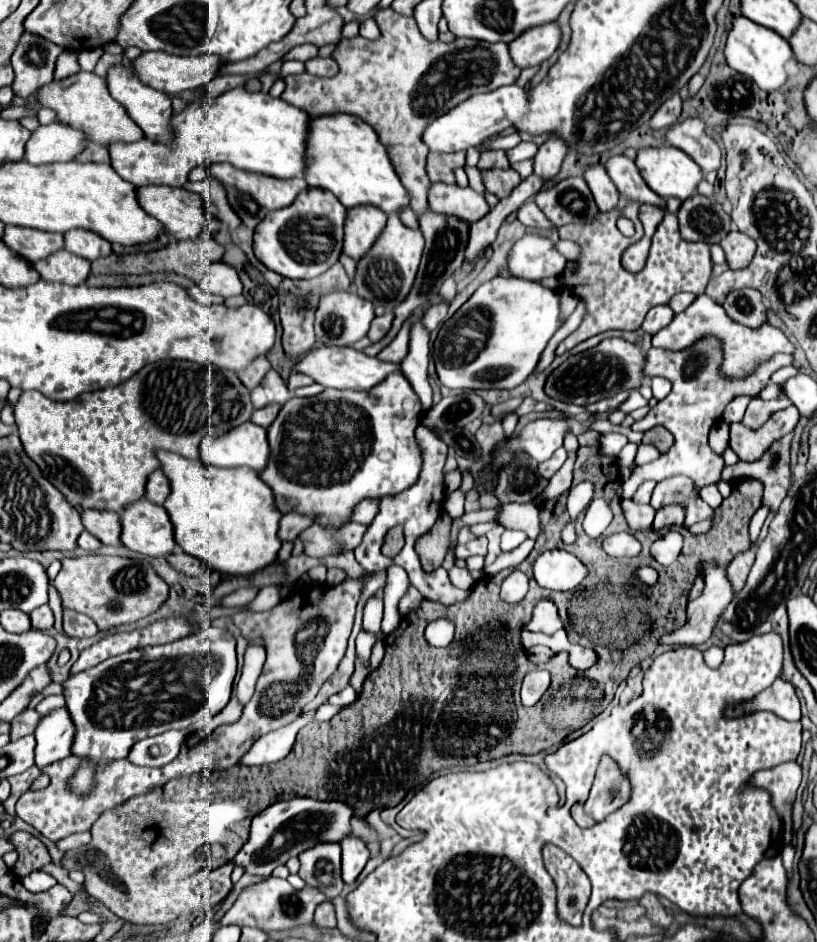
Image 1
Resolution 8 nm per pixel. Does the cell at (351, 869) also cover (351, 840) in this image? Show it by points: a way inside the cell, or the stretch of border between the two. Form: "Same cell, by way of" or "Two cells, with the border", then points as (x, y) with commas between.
Same cell, by way of (350, 855)

